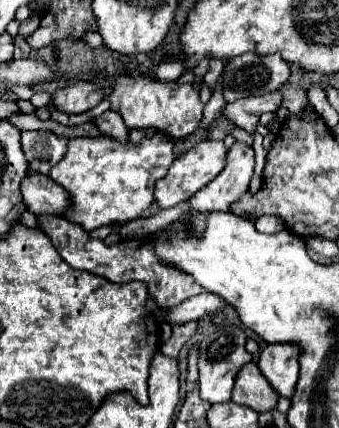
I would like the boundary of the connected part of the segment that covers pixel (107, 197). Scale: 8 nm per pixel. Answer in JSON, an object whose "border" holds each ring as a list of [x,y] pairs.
{"border":[[[161,132],[151,138],[143,138],[137,144],[123,144],[109,136],[71,138],[67,152],[49,174],[51,180],[61,184],[71,198],[71,208],[63,216],[69,222],[81,224],[87,232],[101,226],[137,220],[153,204],[153,184],[175,160],[171,150],[173,142]]]}

